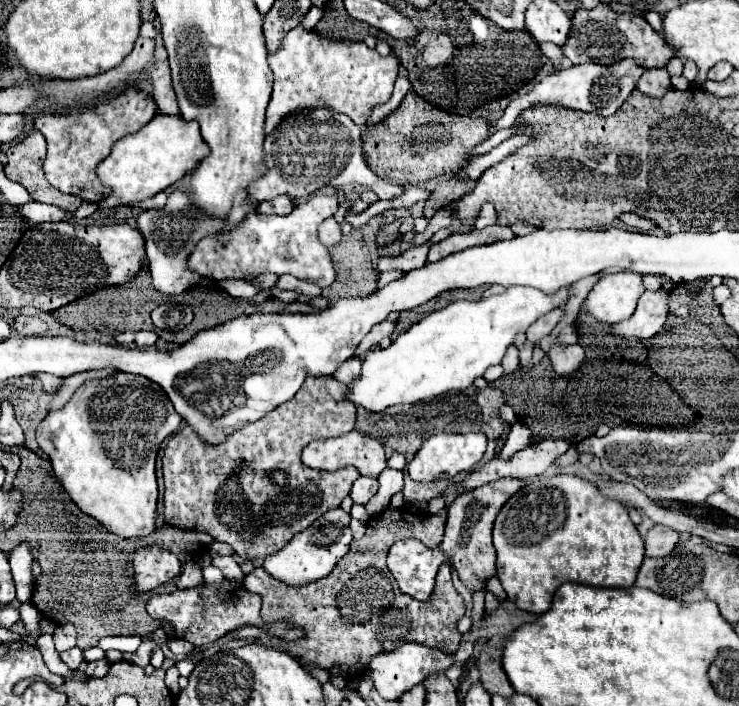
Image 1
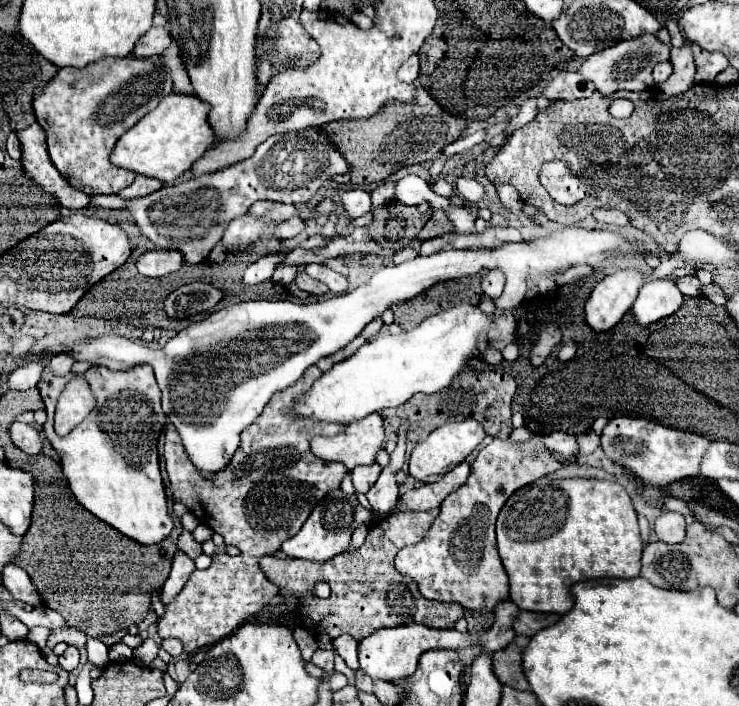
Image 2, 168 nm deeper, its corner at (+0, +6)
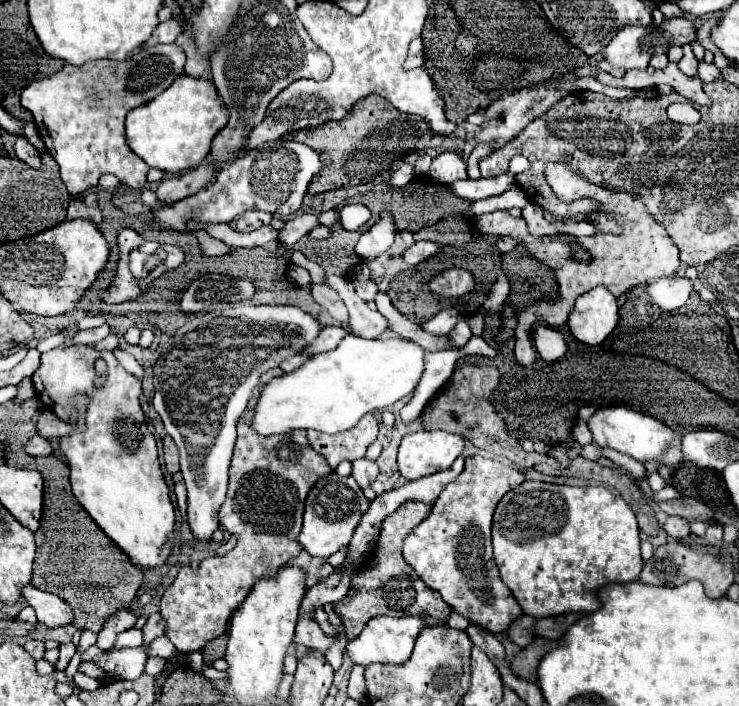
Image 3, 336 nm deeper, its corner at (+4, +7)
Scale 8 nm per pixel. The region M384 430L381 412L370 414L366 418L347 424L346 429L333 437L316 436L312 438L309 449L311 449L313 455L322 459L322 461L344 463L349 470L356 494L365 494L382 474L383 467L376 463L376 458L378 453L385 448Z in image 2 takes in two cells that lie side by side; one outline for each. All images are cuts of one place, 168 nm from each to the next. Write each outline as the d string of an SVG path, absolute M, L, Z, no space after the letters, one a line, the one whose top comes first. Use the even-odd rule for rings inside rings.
M381 412L370 414L366 418L347 424L346 429L333 437L316 436L312 438L309 449L311 449L313 455L322 459L322 461L344 463L351 472L355 467L369 466L376 462L378 453L385 448L384 430Z
M374 462L369 466L355 467L353 471L349 472L356 494L368 493L368 490L372 488L372 485L376 483L376 480L382 474L382 470L383 467Z

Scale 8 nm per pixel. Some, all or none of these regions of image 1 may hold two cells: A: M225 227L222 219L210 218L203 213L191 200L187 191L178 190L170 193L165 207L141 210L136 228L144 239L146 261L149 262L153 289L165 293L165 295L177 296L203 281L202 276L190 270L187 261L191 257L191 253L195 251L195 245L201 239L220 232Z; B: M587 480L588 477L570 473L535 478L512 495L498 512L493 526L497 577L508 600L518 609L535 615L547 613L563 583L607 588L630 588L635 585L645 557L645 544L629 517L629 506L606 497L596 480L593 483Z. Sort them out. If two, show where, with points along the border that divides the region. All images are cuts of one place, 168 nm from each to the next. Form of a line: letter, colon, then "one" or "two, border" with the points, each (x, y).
A: one
B: one

